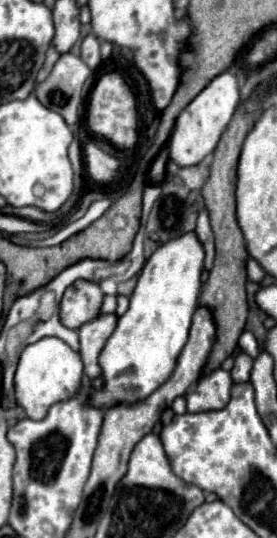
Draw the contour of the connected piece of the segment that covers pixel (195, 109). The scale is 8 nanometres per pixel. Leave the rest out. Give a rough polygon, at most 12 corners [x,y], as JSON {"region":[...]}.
{"region":[[214,77],[178,115],[178,167],[212,155],[240,103],[238,81]]}

